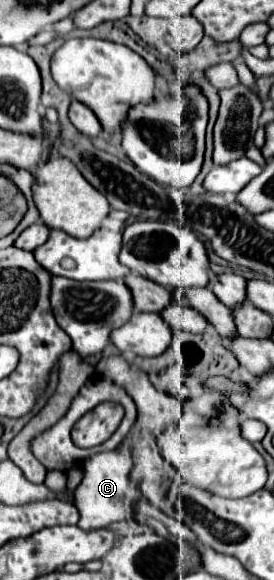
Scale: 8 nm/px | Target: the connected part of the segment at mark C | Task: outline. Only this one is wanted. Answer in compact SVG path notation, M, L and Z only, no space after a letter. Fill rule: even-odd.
M120 447L112 453L96 453L84 461L84 479L76 487L74 501L80 511L78 527L84 531L108 527L112 521L122 521L132 515L132 503L142 499L138 487L128 479L132 469L132 455L128 447Z

